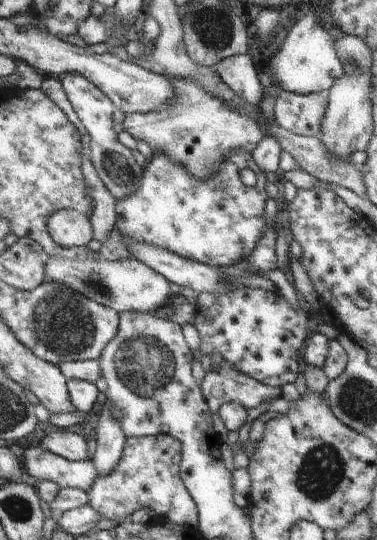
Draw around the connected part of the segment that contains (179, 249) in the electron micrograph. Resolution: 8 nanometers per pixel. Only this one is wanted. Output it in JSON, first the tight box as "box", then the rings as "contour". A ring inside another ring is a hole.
{"box":[117,153,267,269],"contour":[[[233,153],[231,157],[227,157],[227,163],[223,163],[223,169],[219,169],[219,173],[211,181],[193,181],[175,163],[171,163],[171,159],[167,159],[163,155],[153,155],[153,161],[149,161],[145,167],[141,189],[135,193],[135,197],[131,197],[127,201],[119,201],[117,227],[121,231],[125,231],[127,235],[133,235],[147,243],[161,245],[185,259],[201,263],[205,267],[211,267],[211,269],[215,265],[229,267],[231,263],[243,259],[247,255],[247,251],[255,245],[259,233],[263,231],[263,219],[265,219],[263,205],[267,199],[265,183],[267,183],[265,173],[261,173],[261,169],[253,163],[249,153]],[[241,169],[251,169],[255,173],[257,183],[253,187],[245,187],[239,181]]]}

